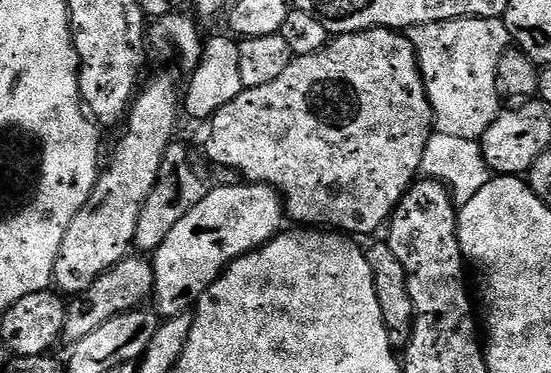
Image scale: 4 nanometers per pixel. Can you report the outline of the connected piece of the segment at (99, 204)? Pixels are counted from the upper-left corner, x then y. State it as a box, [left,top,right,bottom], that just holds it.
[52,77,180,295]

